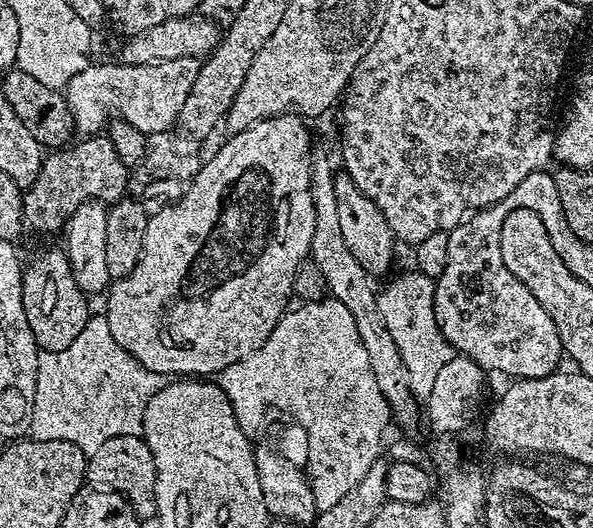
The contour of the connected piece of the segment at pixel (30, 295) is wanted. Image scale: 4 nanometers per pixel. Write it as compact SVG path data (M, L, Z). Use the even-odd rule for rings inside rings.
M62 251L41 257L32 268L23 268L23 300L33 338L45 352L65 350L65 346L85 330L93 315L93 308L87 305L88 293L81 291L72 278L71 263Z

